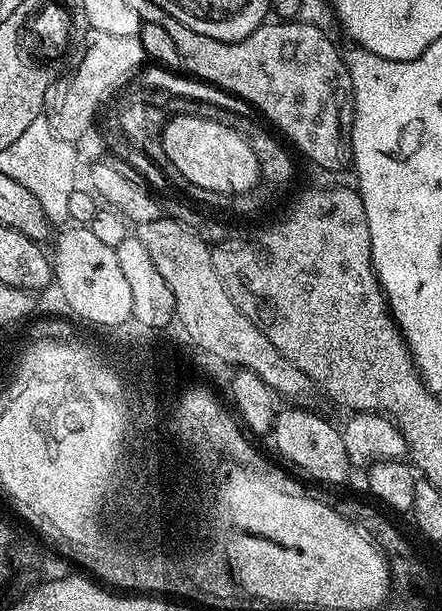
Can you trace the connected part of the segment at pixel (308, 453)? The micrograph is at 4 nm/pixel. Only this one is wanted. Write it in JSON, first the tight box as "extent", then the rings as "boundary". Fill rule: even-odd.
{"extent":[273,404,353,482],"boundary":[[[291,404],[288,410],[280,409],[275,416],[273,439],[275,446],[296,466],[304,470],[311,478],[319,482],[343,482],[347,473],[353,470],[353,464],[345,452],[343,436],[338,425],[326,422],[319,414],[311,410],[302,410],[302,405]]]}

